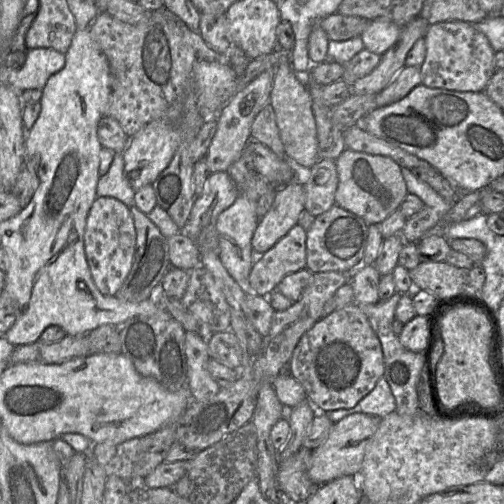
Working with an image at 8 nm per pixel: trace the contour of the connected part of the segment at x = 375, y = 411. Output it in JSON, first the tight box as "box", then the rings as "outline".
{"box":[326,376,395,424],"outline":[[[382,376],[377,382],[375,388],[360,400],[355,407],[328,411],[326,412],[326,415],[334,424],[354,413],[369,414],[383,418],[395,410],[395,398],[389,384]]]}

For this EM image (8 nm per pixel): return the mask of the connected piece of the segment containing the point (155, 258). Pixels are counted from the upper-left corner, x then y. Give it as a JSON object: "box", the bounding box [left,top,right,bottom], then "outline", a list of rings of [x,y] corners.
{"box":[115,205,171,303],"outline":[[[135,205],[129,207],[136,229],[136,251],[132,268],[119,291],[115,294],[122,301],[138,303],[150,297],[154,287],[160,285],[164,275],[171,268],[168,238]]]}

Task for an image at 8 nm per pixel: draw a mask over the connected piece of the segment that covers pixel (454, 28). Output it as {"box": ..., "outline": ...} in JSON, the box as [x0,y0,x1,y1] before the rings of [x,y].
{"box":[420,21,496,92],"outline":[[[445,21],[430,25],[425,35],[426,57],[420,66],[421,83],[429,88],[440,88],[459,92],[483,92],[496,72],[494,67],[495,51],[487,37],[476,30],[472,23]]]}

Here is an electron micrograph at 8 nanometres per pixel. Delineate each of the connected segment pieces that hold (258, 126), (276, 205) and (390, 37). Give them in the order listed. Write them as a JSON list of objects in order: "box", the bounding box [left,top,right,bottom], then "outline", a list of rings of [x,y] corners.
[{"box":[251,104,288,160],"outline":[[[270,104],[254,118],[251,125],[251,139],[264,144],[280,158],[288,160],[280,138],[275,112]]]},{"box":[252,181,305,255],"outline":[[[291,181],[276,192],[272,206],[259,220],[252,237],[252,248],[256,255],[268,251],[298,224],[299,216],[305,210],[305,198],[300,181]]]},{"box":[360,20,403,55],"outline":[[[371,20],[360,35],[365,48],[383,55],[397,41],[403,27],[387,20]]]}]

